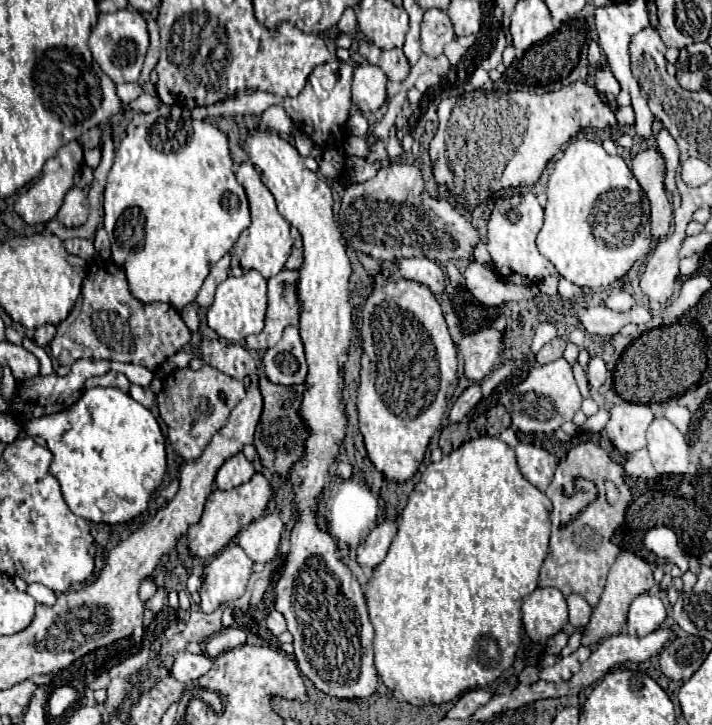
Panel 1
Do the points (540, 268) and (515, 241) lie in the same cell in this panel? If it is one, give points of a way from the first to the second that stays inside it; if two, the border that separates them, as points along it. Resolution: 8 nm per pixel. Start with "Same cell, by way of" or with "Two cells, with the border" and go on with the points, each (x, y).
Same cell, by way of (524, 260)

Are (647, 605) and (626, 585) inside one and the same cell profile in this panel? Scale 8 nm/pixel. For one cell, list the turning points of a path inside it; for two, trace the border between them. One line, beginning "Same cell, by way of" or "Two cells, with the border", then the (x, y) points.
Two cells, with the border (625, 630), (627, 612), (633, 600), (645, 592), (653, 592)

